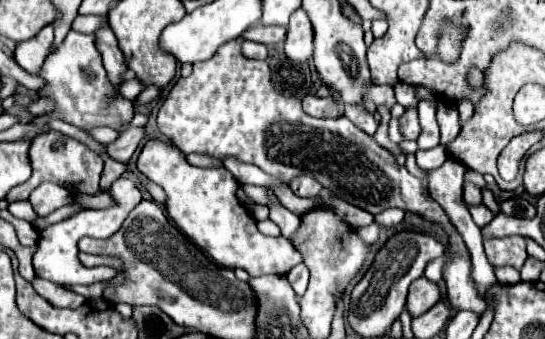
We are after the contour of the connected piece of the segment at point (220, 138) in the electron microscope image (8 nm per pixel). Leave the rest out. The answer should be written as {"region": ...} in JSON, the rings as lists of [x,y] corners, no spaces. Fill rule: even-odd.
{"region":[[[234,39],[226,45],[222,45],[222,49],[218,49],[212,59],[194,63],[194,71],[190,77],[178,79],[174,83],[174,87],[170,89],[166,101],[162,103],[162,107],[158,111],[158,129],[174,145],[178,145],[184,153],[202,151],[202,153],[208,153],[216,159],[224,159],[224,157],[232,155],[232,157],[238,157],[240,161],[258,165],[264,173],[270,173],[284,183],[290,183],[298,175],[308,175],[308,177],[314,177],[318,183],[322,183],[322,187],[332,191],[336,197],[340,197],[340,199],[344,199],[344,201],[348,201],[348,203],[352,203],[372,215],[378,215],[380,211],[384,211],[388,207],[402,207],[404,211],[420,213],[422,217],[426,217],[434,223],[440,223],[448,231],[448,241],[454,251],[454,259],[452,259],[452,263],[446,265],[446,275],[444,275],[448,301],[458,311],[470,309],[476,313],[484,313],[486,301],[478,295],[474,281],[470,277],[468,249],[466,249],[462,237],[450,225],[444,209],[436,201],[432,201],[430,197],[424,195],[420,179],[408,177],[410,183],[414,183],[414,187],[412,185],[402,187],[402,183],[404,183],[402,181],[402,167],[396,163],[396,157],[390,151],[386,151],[384,147],[380,147],[370,135],[366,135],[358,127],[350,125],[350,121],[346,121],[344,115],[336,117],[336,119],[314,119],[314,117],[306,115],[302,111],[302,103],[298,97],[294,97],[294,95],[286,97],[272,85],[272,79],[270,79],[272,75],[270,75],[268,63],[256,61],[256,59],[246,59],[240,53],[240,43],[242,43],[242,39]]]}

